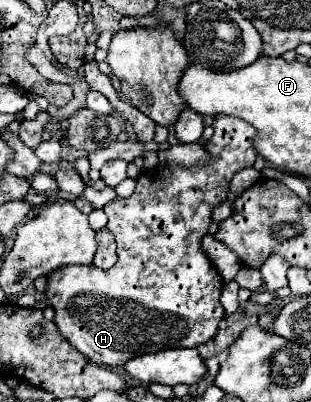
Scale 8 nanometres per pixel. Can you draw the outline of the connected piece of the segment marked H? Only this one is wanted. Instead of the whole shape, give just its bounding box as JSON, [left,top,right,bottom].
[46,115,256,367]

